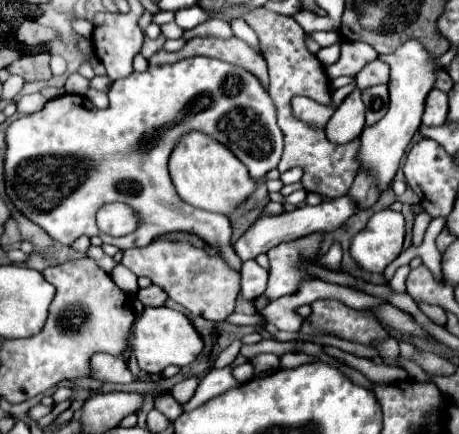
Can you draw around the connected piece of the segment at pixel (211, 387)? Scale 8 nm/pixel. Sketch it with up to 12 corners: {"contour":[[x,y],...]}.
{"contour":[[230,367],[212,369],[184,411],[238,387]]}

